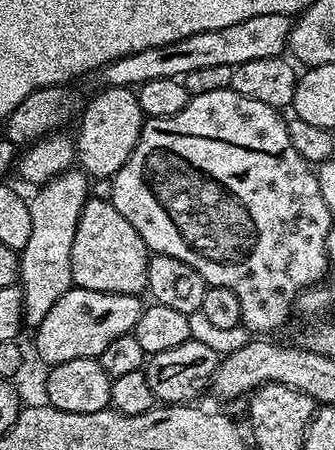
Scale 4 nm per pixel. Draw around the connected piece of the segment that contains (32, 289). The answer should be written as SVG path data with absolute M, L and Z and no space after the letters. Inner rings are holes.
M71 170L61 172L56 178L37 189L35 196L29 197L30 213L32 214L32 238L28 238L28 246L20 249L20 283L26 306L25 323L37 326L44 322L44 314L60 302L60 298L74 284L72 278L72 238L76 238L76 226L80 222L80 214L84 210L88 197L91 195L90 184L85 172Z

